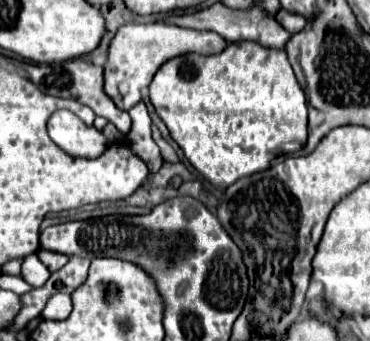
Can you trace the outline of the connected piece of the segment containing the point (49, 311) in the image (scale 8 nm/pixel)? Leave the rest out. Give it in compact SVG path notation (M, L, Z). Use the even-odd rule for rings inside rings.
M58 292L56 296L52 296L46 304L46 308L42 310L42 318L46 320L64 320L68 318L72 312L72 302L70 302L70 296Z

